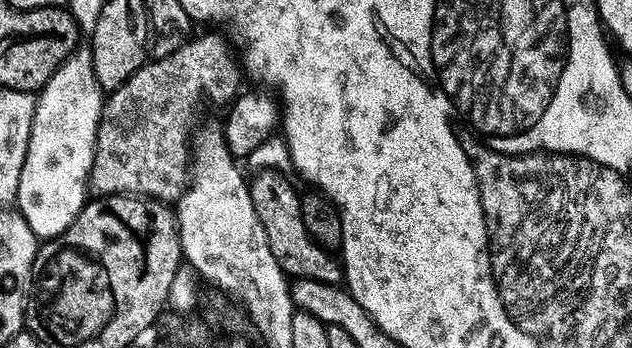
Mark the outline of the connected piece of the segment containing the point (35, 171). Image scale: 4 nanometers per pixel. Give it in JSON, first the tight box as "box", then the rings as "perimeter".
{"box":[16,47,105,225],"perimeter":[[[79,47],[62,64],[53,80],[40,92],[29,143],[29,151],[21,173],[16,206],[27,223],[69,223],[74,225],[77,217],[89,201],[89,177],[96,153],[98,129],[105,106],[105,93],[101,90],[94,69],[91,48]]]}

